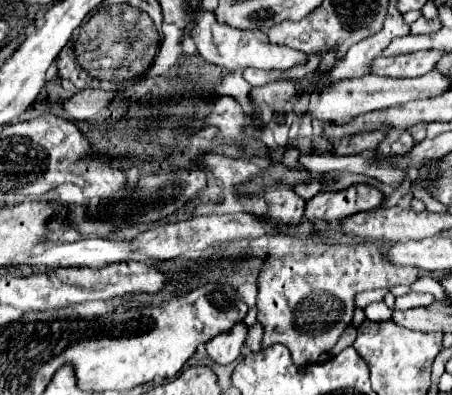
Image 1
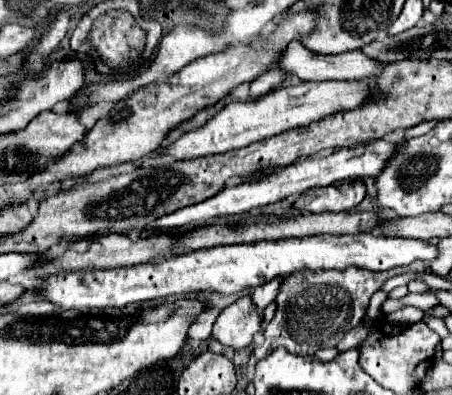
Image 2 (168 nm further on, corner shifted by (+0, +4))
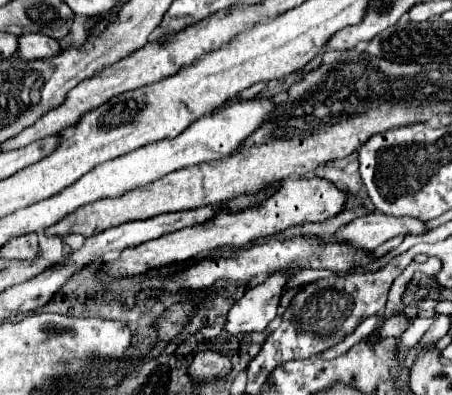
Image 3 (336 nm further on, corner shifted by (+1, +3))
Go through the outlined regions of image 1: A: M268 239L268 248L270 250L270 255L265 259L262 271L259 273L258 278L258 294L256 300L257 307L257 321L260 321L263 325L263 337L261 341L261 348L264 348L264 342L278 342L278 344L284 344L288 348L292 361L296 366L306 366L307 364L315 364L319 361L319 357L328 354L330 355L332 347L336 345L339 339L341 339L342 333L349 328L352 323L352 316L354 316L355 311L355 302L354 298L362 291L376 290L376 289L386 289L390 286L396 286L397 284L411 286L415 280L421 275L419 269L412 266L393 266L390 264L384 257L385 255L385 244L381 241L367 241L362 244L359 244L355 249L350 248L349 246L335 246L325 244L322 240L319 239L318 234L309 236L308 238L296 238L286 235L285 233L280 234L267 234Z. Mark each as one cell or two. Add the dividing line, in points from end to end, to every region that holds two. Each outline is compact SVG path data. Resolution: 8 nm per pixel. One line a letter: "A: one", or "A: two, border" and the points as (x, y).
A: one

